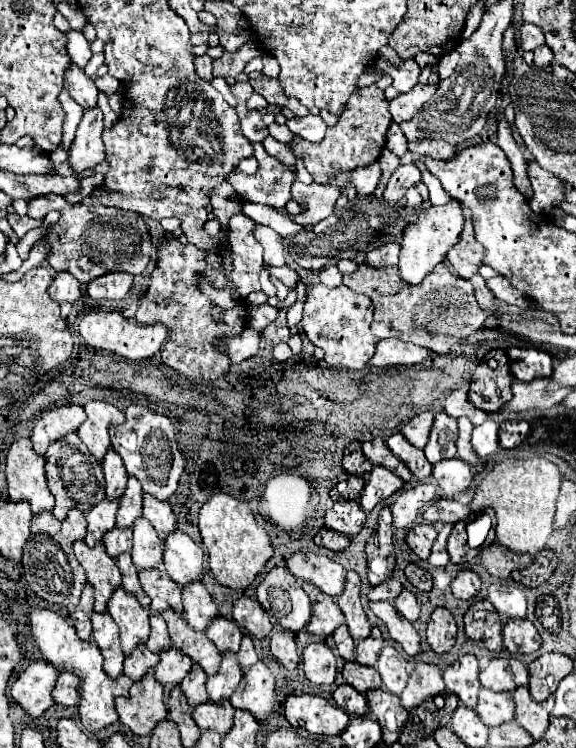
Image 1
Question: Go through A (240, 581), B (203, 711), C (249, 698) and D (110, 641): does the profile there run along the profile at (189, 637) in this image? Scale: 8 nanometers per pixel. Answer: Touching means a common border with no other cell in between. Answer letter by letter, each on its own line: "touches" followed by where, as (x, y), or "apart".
A: apart
B: apart
C: apart
D: apart

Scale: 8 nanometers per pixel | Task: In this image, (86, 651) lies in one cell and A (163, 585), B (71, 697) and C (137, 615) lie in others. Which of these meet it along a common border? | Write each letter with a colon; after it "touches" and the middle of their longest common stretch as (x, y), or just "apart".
A: apart
B: touches (79, 683)
C: apart

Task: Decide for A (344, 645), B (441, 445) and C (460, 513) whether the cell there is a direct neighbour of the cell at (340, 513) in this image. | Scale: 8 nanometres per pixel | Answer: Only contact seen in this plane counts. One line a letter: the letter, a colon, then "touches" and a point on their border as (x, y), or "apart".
A: apart
B: apart
C: apart

